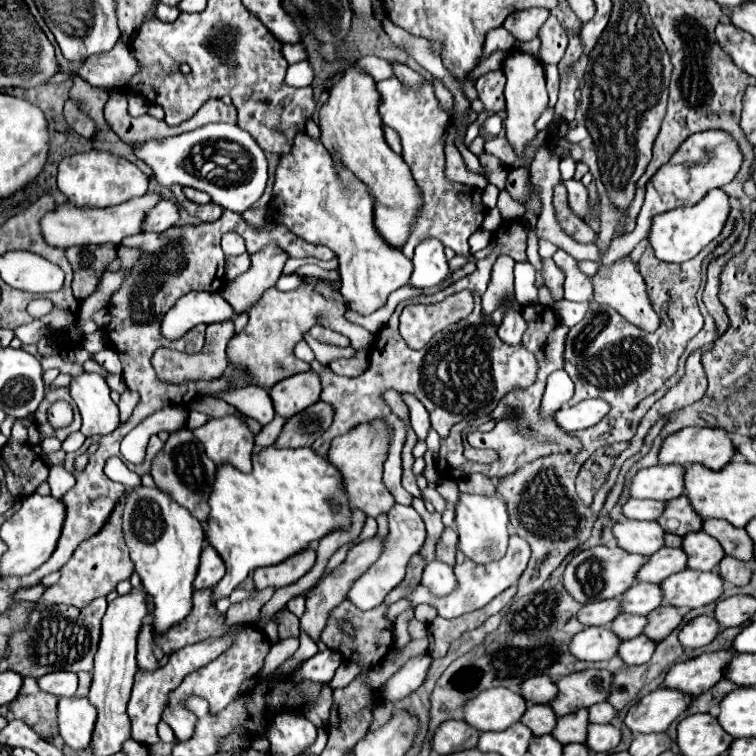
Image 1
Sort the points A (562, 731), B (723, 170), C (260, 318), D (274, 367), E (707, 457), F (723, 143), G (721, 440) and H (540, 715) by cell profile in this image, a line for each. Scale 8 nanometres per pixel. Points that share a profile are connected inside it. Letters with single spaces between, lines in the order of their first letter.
A
B F
C D
E G
H

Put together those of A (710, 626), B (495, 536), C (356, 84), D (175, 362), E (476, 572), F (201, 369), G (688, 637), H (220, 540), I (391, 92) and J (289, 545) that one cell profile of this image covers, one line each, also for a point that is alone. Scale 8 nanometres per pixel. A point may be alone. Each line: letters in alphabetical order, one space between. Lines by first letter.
A G
B
C
D F
E
H J
I

